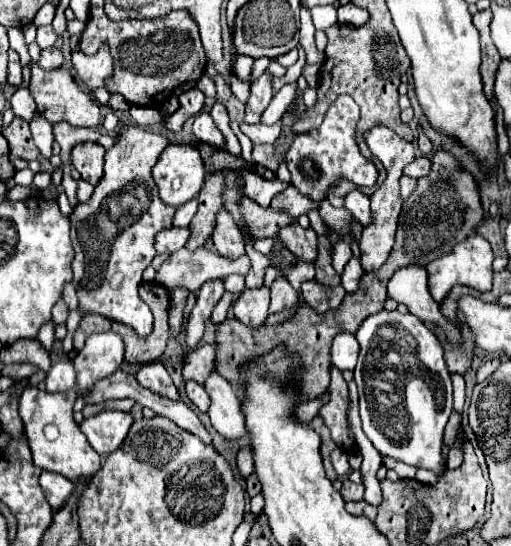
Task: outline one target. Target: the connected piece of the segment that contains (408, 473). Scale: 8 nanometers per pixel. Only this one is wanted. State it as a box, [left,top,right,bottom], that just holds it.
[383,457,417,479]

